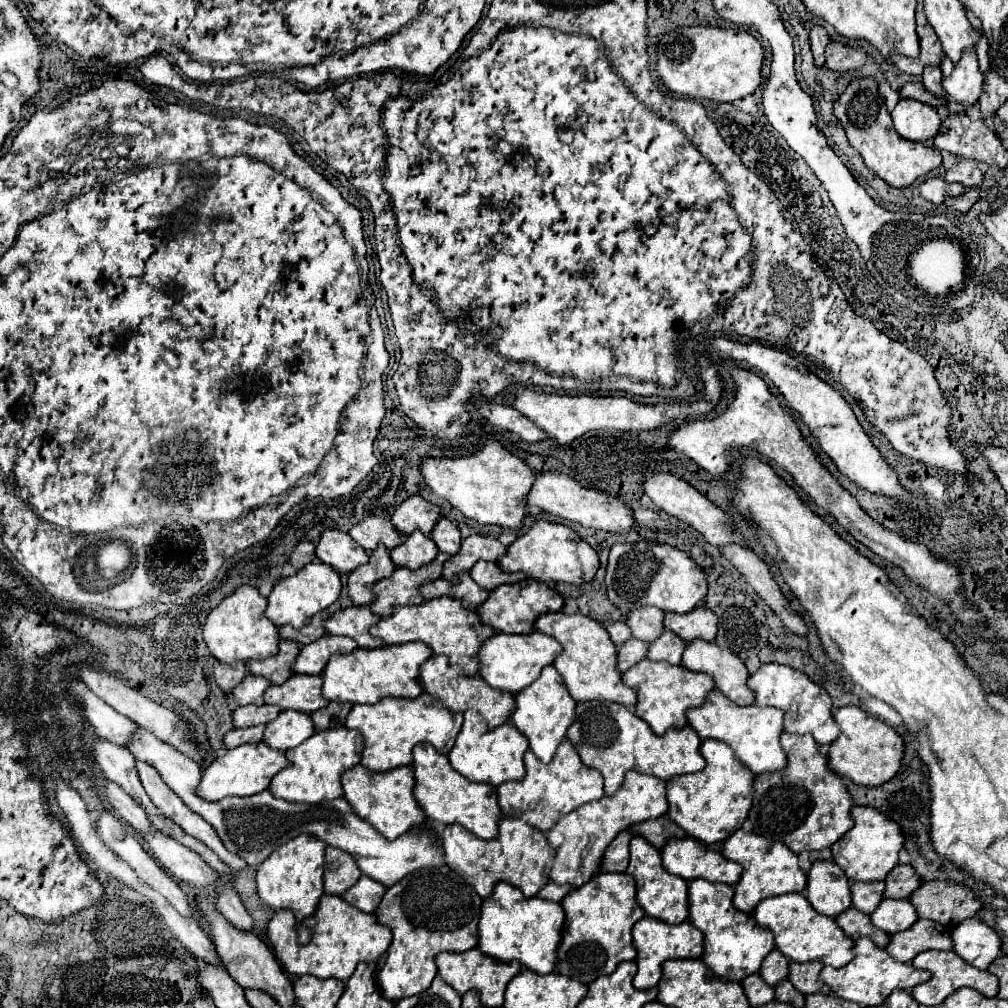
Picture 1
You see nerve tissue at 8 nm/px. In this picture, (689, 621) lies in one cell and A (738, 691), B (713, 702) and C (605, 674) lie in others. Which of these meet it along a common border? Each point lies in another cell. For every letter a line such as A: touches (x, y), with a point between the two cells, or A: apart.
A: touches (701, 640)
B: apart
C: apart

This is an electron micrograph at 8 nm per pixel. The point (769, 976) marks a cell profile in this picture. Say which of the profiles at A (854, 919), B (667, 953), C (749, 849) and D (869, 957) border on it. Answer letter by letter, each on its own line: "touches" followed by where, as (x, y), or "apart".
A: apart
B: apart
C: apart
D: apart

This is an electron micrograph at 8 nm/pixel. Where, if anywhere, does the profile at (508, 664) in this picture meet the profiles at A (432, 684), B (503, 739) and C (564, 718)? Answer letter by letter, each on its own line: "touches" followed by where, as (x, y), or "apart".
A: touches (494, 687)
B: apart
C: touches (535, 679)

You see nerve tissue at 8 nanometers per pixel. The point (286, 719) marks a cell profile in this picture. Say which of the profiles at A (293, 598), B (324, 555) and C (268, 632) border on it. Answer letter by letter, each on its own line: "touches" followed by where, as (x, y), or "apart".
A: apart
B: apart
C: apart

